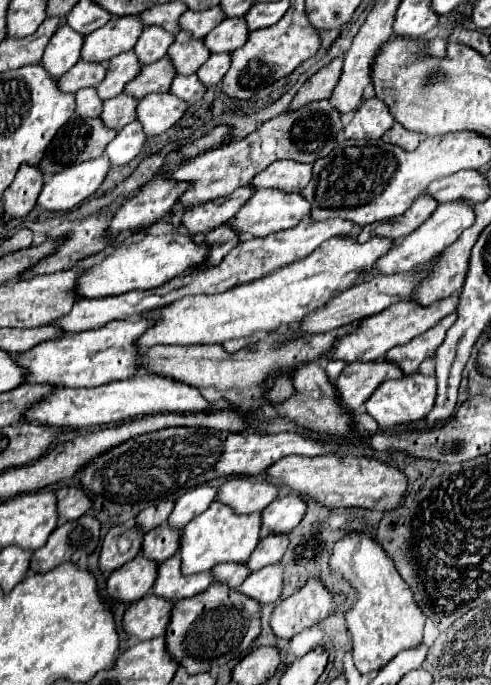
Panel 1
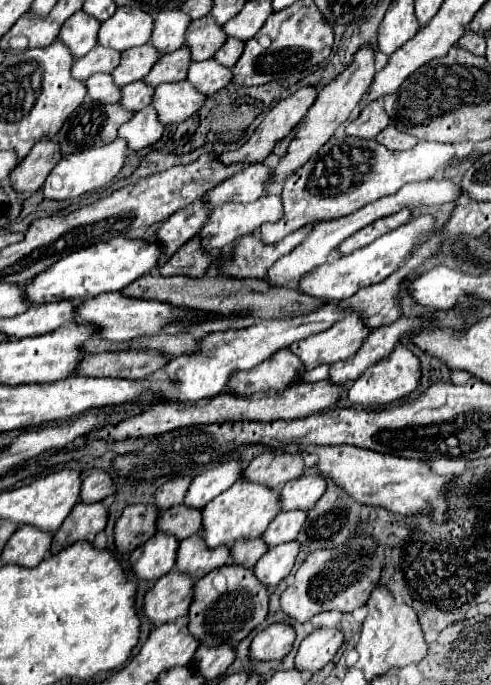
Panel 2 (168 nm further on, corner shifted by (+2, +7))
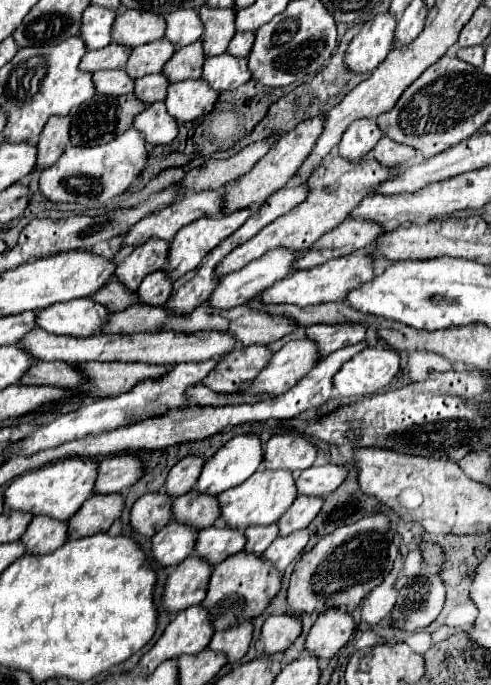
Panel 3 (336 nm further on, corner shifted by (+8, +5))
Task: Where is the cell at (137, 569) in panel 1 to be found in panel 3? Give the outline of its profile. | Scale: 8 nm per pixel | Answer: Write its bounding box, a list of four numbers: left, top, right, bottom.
[152,519,198,567]

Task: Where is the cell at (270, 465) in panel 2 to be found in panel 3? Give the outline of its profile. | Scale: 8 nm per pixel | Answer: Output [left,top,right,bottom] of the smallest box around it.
[264,433,318,471]

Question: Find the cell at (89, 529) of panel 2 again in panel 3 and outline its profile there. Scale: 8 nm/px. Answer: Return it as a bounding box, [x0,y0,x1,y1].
[68,493,124,539]

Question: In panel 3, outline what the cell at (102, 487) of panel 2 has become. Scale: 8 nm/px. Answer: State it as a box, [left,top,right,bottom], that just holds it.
[94,453,144,493]

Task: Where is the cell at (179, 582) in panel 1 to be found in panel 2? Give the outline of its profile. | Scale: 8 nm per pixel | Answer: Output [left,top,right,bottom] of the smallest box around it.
[174,535,230,581]

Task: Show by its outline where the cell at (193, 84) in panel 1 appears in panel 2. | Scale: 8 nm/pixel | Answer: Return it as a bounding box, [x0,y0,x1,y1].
[186,59,232,95]

